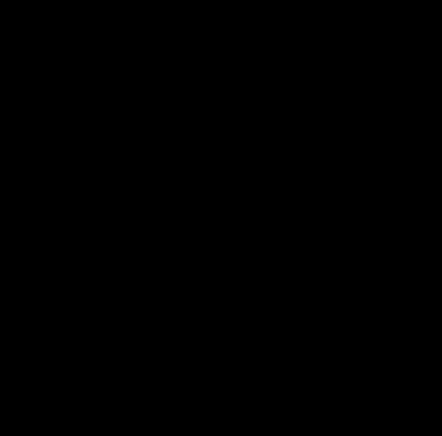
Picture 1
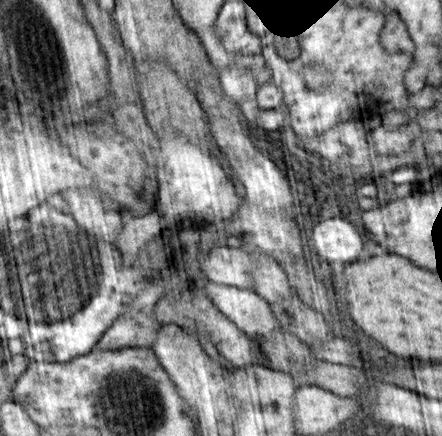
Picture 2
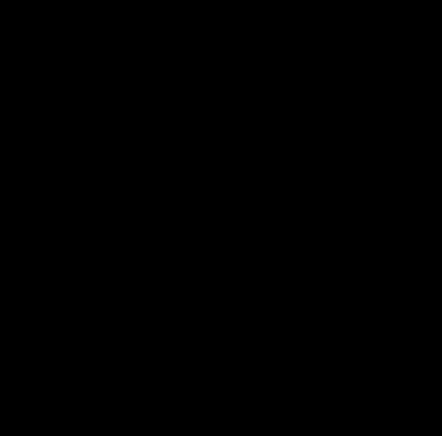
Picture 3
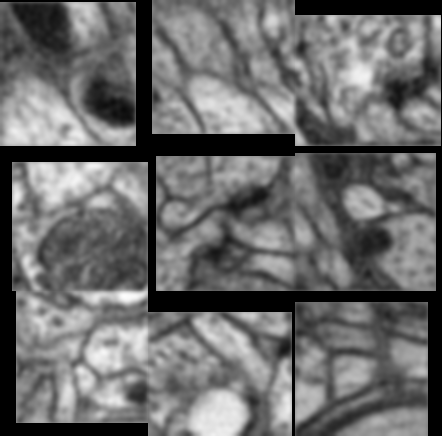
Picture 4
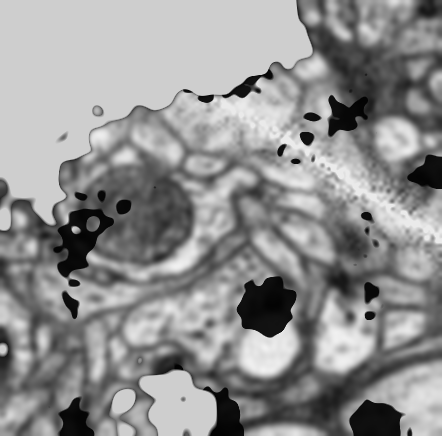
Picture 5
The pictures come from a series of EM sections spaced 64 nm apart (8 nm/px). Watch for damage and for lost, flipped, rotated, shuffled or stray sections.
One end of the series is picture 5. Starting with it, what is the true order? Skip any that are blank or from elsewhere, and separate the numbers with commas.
5, 4, 2

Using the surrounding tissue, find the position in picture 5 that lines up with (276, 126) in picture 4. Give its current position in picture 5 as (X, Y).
(296, 89)

